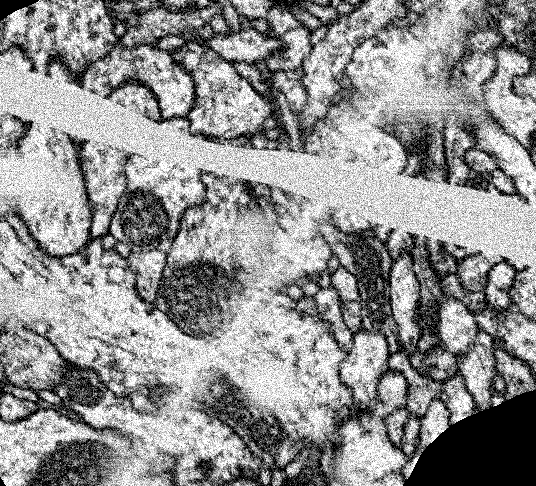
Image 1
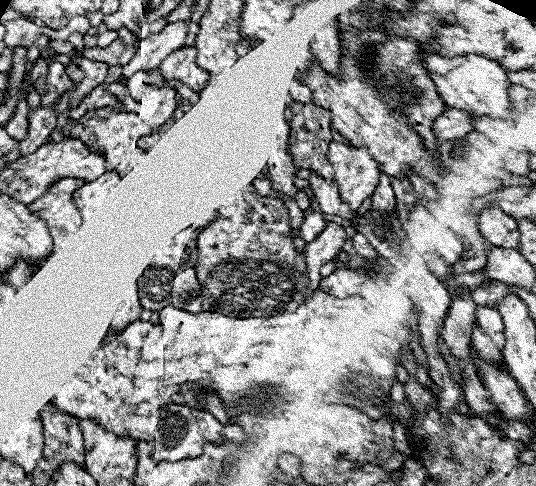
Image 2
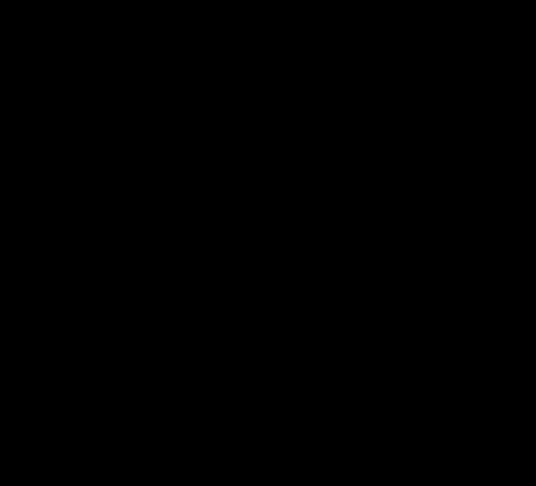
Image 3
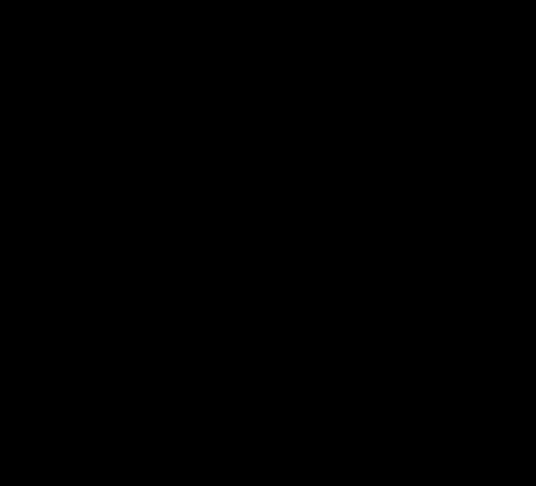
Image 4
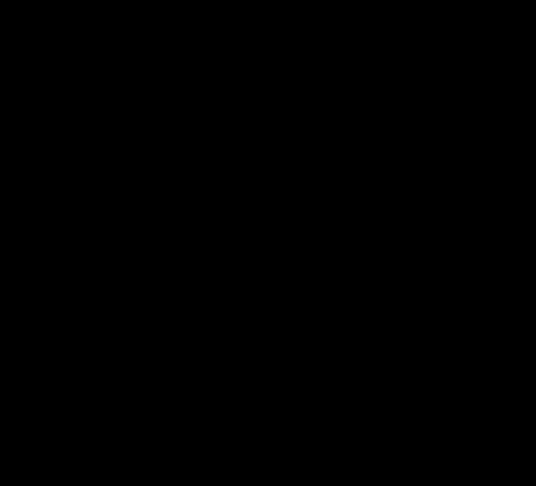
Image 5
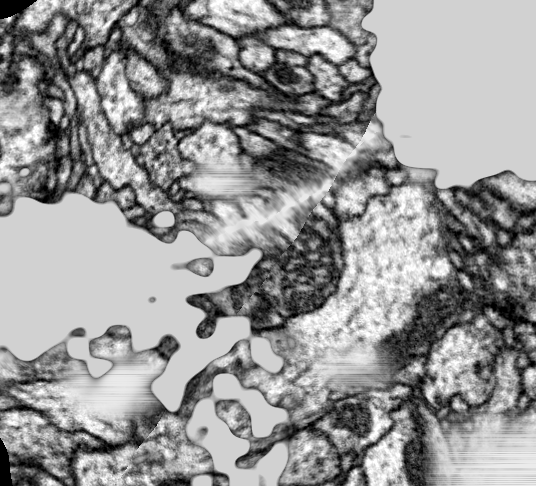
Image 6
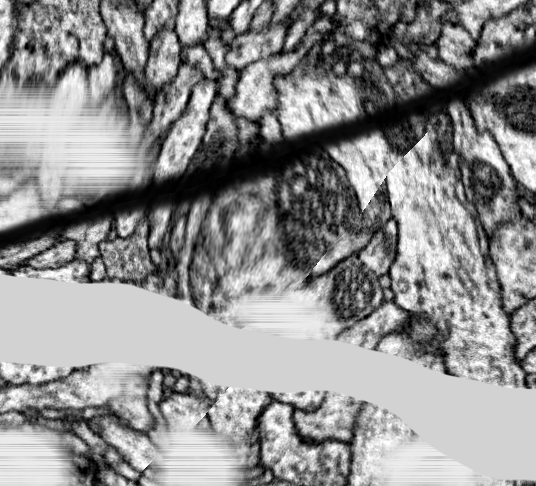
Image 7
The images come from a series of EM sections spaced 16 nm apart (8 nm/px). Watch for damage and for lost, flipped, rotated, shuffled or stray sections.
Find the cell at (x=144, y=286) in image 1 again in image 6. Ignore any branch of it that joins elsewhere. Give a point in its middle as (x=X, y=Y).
(x=253, y=311)

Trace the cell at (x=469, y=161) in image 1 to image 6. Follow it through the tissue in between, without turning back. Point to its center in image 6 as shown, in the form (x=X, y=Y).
(x=254, y=52)

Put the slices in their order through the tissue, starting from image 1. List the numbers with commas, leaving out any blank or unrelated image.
1, 7, 6, 2

